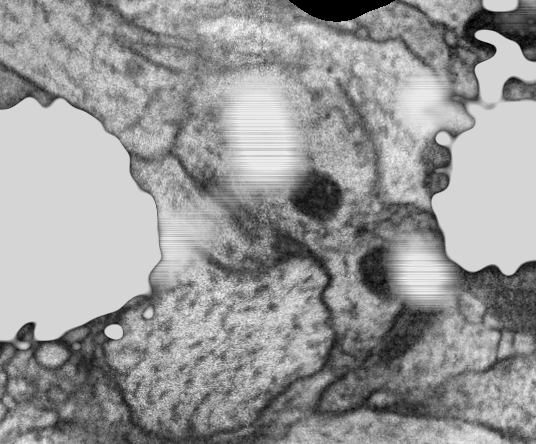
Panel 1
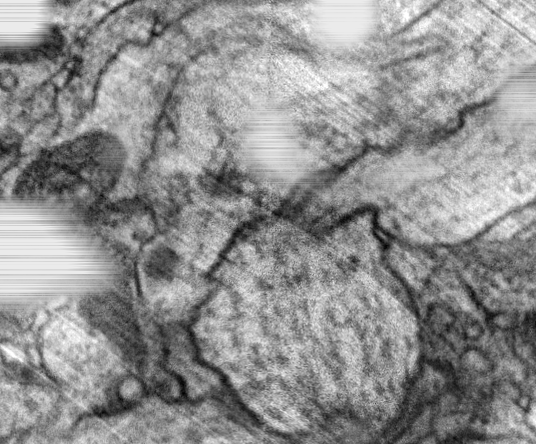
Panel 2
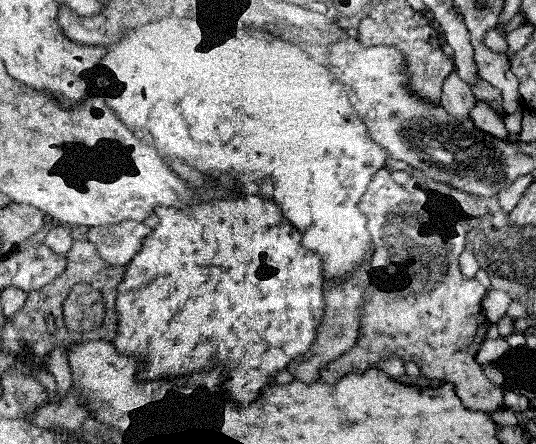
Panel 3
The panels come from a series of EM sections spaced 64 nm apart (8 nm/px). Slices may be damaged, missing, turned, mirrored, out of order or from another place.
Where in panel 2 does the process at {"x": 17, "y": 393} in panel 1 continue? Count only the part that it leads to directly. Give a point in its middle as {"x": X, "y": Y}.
{"x": 507, "y": 392}

